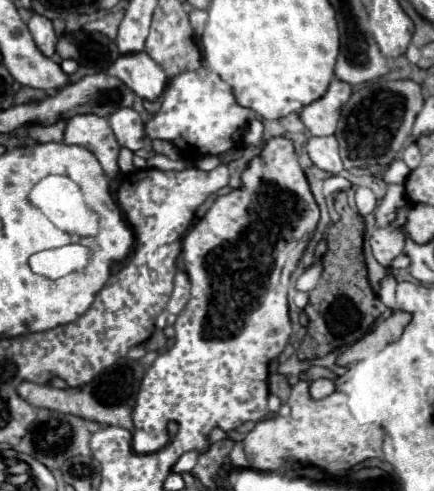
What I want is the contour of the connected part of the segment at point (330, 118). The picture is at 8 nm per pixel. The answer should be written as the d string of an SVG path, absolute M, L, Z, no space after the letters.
M333 80L329 90L319 100L311 102L301 110L301 120L313 136L329 136L335 134L341 108L351 96L351 86L347 82Z

